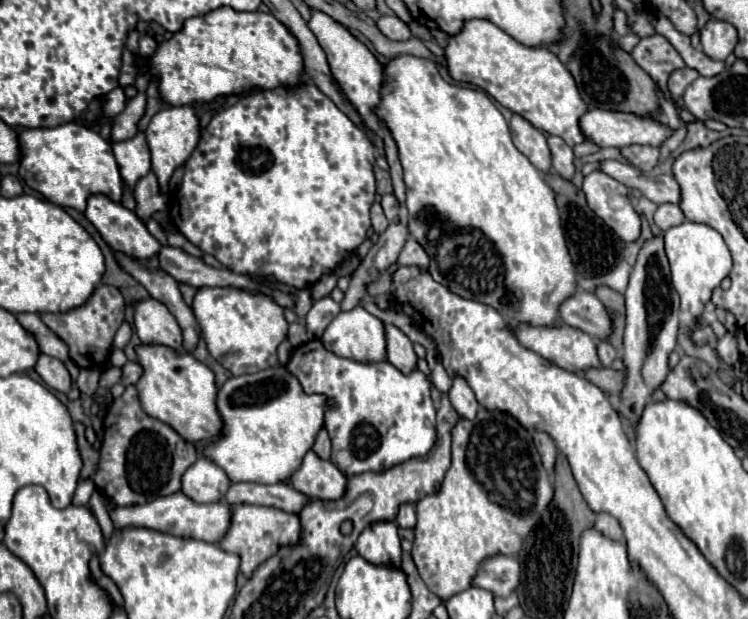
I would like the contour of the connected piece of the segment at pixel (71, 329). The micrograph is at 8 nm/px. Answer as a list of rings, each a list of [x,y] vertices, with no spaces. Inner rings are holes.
[[[98,284],[92,296],[88,298],[88,302],[84,302],[82,306],[72,308],[68,312],[58,312],[58,314],[46,312],[46,314],[40,314],[40,318],[60,340],[68,344],[70,358],[80,368],[104,368],[108,364],[112,338],[124,320],[122,308],[124,308],[124,300],[120,290],[116,286]]]

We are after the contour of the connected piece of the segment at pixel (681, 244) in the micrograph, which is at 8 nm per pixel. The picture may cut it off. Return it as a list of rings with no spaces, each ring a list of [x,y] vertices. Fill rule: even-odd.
[[[684,220],[682,224],[668,228],[664,232],[664,240],[672,270],[672,284],[680,296],[680,306],[682,310],[688,310],[694,318],[698,318],[702,316],[704,304],[710,300],[712,290],[720,286],[722,278],[726,278],[732,268],[730,250],[720,232],[716,232],[712,226],[690,220]]]

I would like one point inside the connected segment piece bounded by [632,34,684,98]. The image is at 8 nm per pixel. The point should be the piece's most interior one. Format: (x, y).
(656, 55)

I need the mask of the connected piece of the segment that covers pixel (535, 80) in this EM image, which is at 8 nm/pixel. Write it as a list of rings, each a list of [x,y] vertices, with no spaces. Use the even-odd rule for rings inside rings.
[[[470,20],[446,46],[448,72],[458,82],[484,88],[494,100],[520,114],[538,130],[560,136],[568,146],[586,142],[578,120],[590,110],[580,98],[576,82],[556,54],[546,46],[524,46],[488,20]]]

